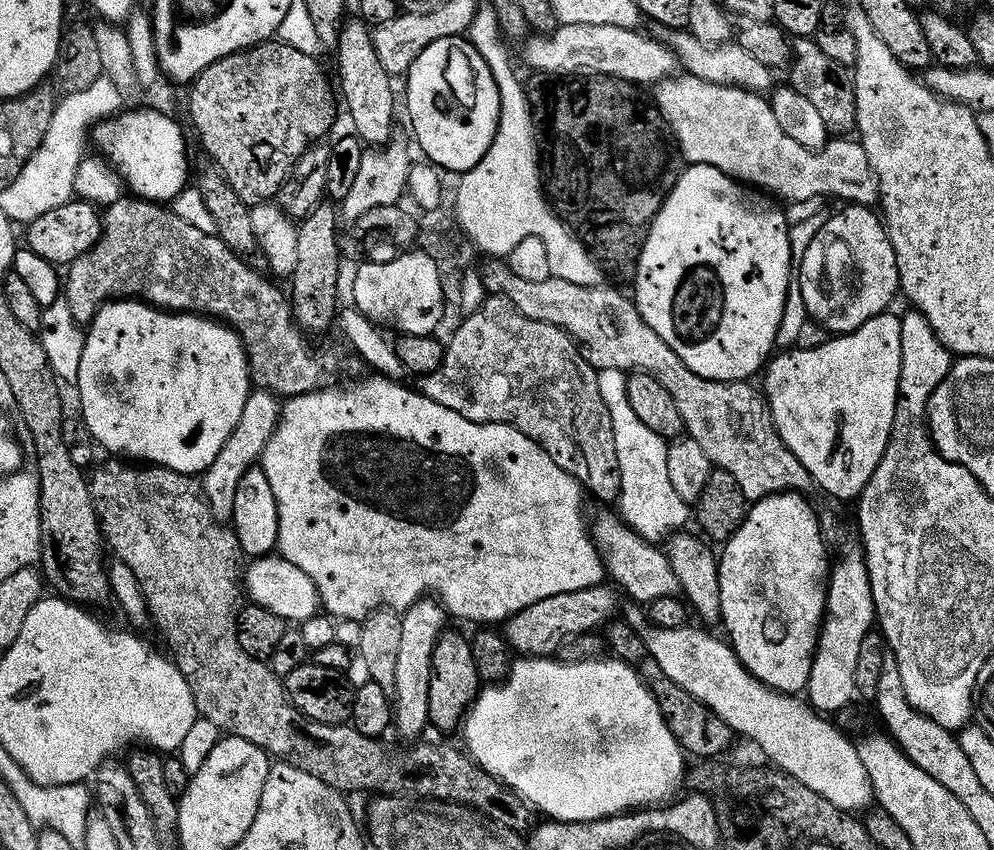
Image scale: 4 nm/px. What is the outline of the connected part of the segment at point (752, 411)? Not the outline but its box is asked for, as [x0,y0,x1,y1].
[484,258,814,502]

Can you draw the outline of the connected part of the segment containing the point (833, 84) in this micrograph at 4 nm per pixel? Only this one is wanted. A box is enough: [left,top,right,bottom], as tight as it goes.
[787,38,856,133]

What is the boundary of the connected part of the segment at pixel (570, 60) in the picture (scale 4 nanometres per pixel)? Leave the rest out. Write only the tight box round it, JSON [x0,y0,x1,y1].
[522,24,678,86]

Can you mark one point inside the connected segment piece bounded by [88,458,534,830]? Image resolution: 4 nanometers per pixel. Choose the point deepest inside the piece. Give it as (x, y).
(157, 521)

